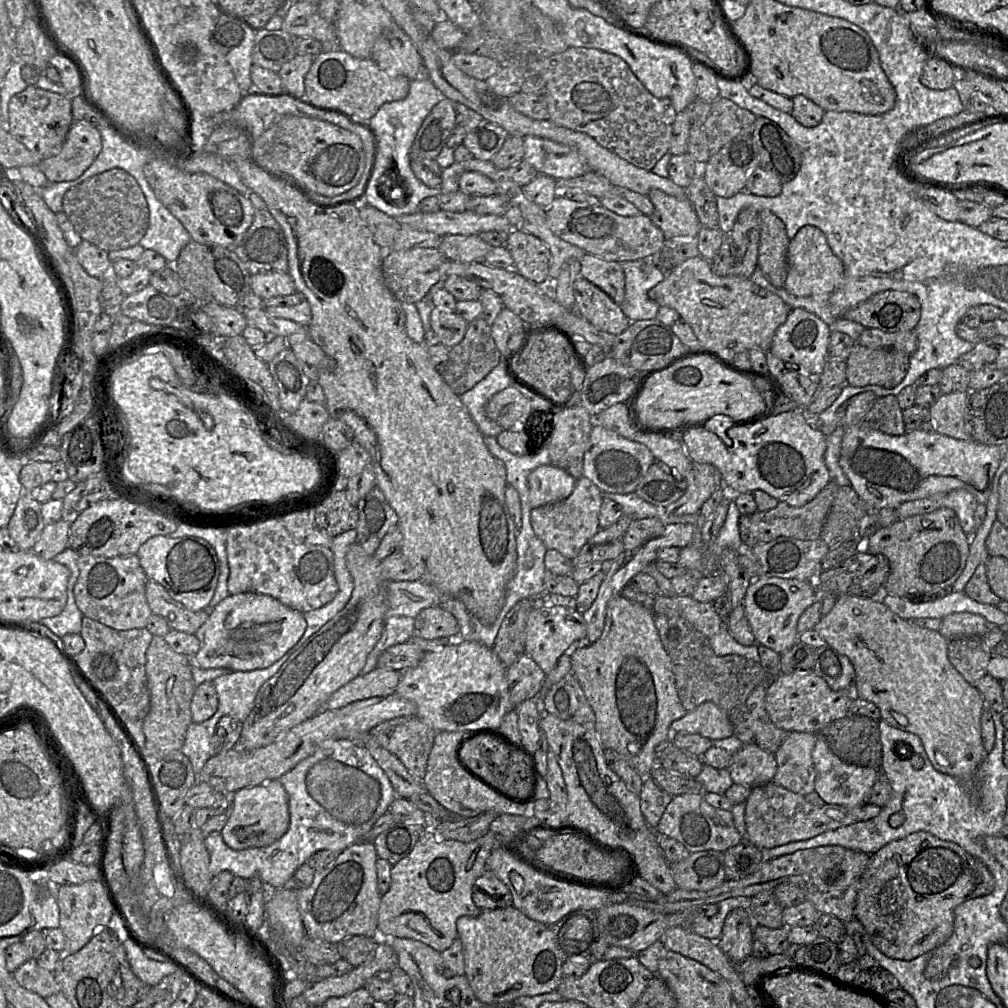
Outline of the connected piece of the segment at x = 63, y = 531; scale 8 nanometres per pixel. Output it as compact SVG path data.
M62 519L45 526L31 551L43 559L54 559L57 554L68 547L70 527L71 523Z

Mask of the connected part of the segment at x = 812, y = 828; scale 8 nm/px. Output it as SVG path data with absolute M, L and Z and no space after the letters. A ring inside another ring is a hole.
M770 782L751 788L745 802L746 830L743 839L760 849L770 849L794 841L808 840L830 830L873 819L882 809L873 804L862 804L857 807L825 804L816 807L808 803L804 796Z

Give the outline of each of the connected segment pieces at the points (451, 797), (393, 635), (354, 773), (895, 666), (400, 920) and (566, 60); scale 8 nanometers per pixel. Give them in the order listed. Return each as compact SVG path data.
M466 731L436 732L433 747L427 760L425 776L423 777L427 792L455 817L472 818L484 812L532 817L532 807L530 805L507 799L483 780L474 776L468 767L460 762L458 757L460 745L470 737L471 733Z
M392 616L386 619L381 637L375 644L359 675L365 675L377 667L380 655L389 647L405 643L411 639L414 630L414 618L407 616Z
M346 739L324 742L312 755L300 761L278 780L289 797L290 820L286 833L269 846L234 850L224 842L221 831L212 832L204 838L210 854L209 872L212 876L226 870L234 876L245 879L259 877L270 889L290 886L290 879L295 871L317 851L331 850L340 853L360 842L364 834L383 814L388 812L390 804L398 797L389 778L369 751Z
M848 595L836 598L833 608L829 613L822 616L821 620L815 625L814 630L826 641L827 645L848 657L853 664L856 674L853 685L855 697L874 703L881 712L882 720L886 721L892 727L917 735L922 741L930 762L938 772L953 776L964 783L968 783L974 778L978 767L988 754L985 751L981 735L981 716L986 707L986 703L976 686L969 684L949 661L949 640L946 637L940 634L939 631L921 628L911 621L901 618L883 604L880 598L863 598Z
M432 828L419 838L411 852L392 865L389 890L381 896L378 909L377 934L382 939L393 937L420 941L438 952L448 949L457 938L456 921L461 916L477 917L482 911L473 900L472 893L477 878L487 870L486 861L498 846L498 836L488 831L482 837L463 843L440 839Z
M569 47L540 60L539 75L545 81L549 120L555 125L585 133L602 147L645 170L652 170L669 152L677 112L669 99L653 96L620 57L597 49Z

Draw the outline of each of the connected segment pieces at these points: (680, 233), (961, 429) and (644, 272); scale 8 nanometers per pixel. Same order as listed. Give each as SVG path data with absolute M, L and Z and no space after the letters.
M660 190L647 194L654 206L650 220L664 233L665 238L696 238L702 225L688 199L679 199Z
M970 391L941 395L929 407L934 431L958 440L971 440L966 427L967 402Z
M636 260L621 263L625 274L625 297L620 304L631 321L655 319L660 306L648 297L648 291L663 281L667 272L654 261Z

